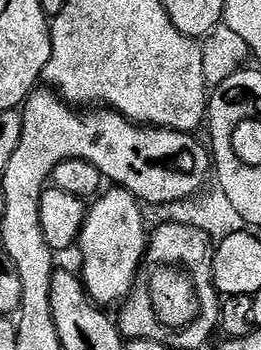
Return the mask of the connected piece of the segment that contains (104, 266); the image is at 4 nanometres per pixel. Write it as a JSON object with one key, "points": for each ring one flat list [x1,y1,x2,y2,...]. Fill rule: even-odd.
{"points":[[121,189,108,191,99,194,89,204,76,244,77,250,82,250,82,284,91,299,106,309,110,309,113,303,121,304,129,297,130,290,136,285,137,279,134,278,143,270,148,246,148,226,139,200]]}

